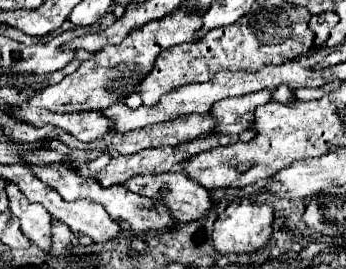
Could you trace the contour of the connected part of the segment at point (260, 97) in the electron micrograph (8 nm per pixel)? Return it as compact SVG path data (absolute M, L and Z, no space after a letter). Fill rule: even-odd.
M269 90L247 94L247 96L235 96L227 98L223 102L217 102L211 114L219 118L219 134L237 134L247 128L251 128L251 122L255 120L255 108L263 106L271 100Z

